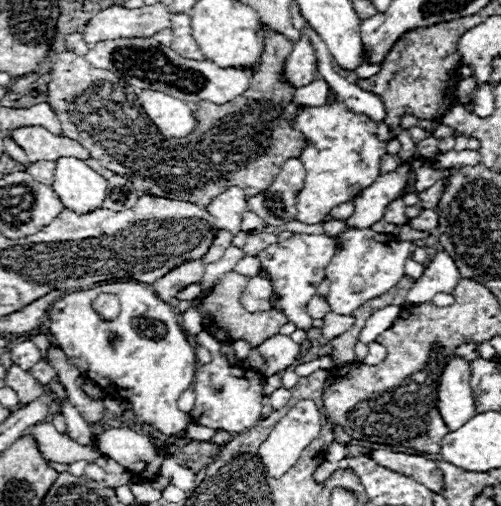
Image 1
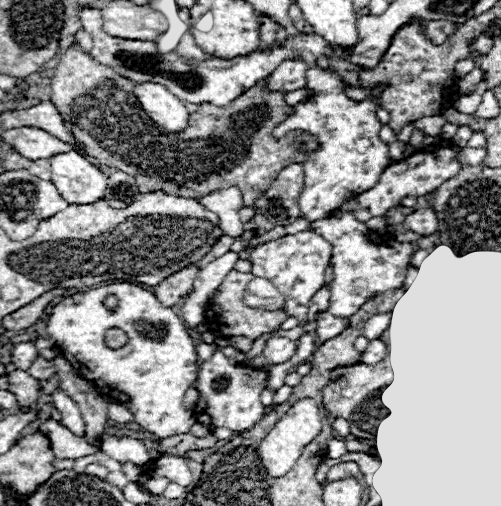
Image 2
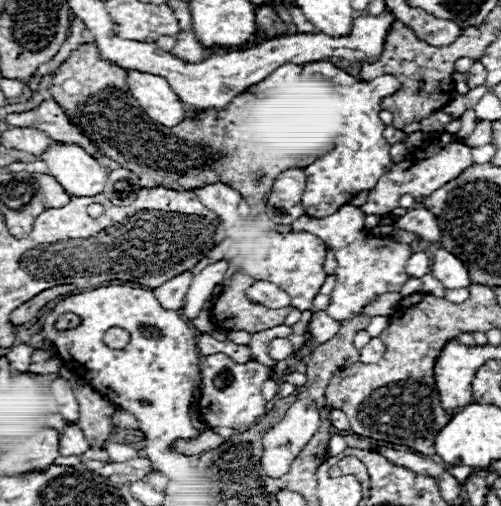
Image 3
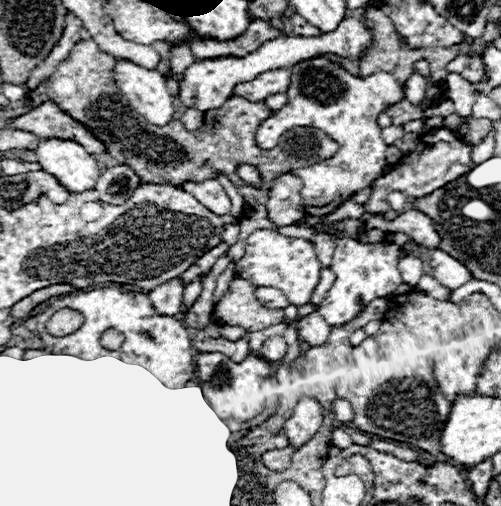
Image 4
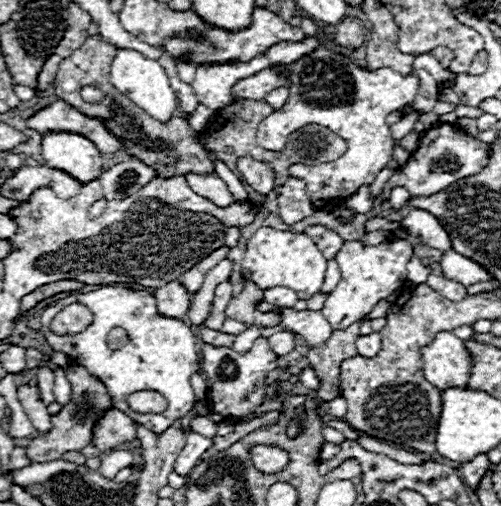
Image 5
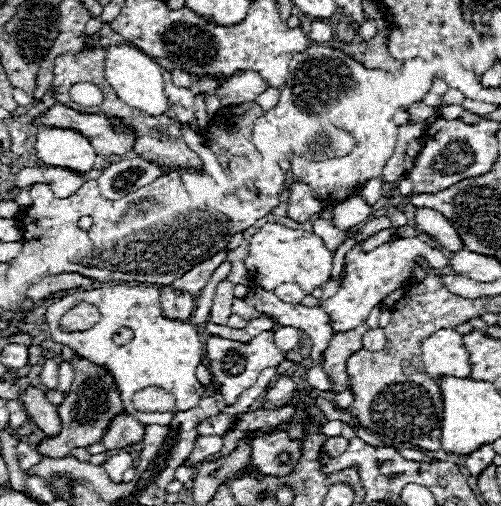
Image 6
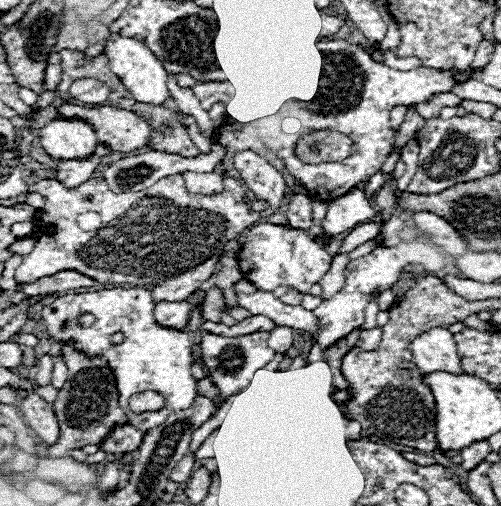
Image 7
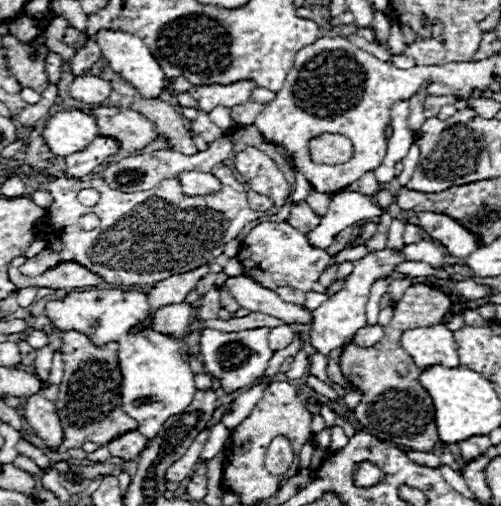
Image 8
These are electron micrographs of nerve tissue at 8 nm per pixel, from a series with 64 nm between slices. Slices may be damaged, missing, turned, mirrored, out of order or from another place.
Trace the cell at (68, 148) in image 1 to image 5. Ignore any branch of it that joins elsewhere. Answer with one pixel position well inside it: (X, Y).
(4, 138)

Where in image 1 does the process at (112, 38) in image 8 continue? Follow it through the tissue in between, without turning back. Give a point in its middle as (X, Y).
(175, 118)

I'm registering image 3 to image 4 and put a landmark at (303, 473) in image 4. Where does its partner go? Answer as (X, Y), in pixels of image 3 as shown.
(298, 474)

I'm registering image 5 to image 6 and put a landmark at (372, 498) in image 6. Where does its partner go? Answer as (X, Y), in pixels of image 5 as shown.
(367, 500)

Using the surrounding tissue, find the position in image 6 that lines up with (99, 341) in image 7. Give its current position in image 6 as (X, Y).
(104, 339)

